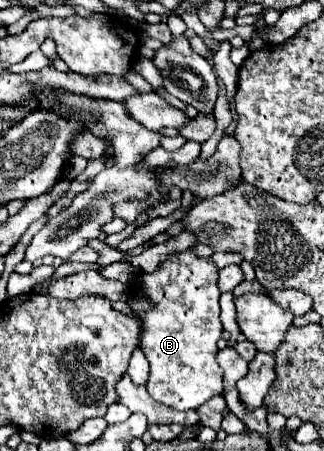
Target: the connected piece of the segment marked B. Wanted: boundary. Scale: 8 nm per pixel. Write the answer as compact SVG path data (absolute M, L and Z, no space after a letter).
M186 249L172 253L156 271L138 273L132 285L152 303L152 307L140 315L140 349L150 363L150 381L146 387L152 399L178 411L188 411L222 395L222 369L216 363L216 341L222 335L216 263Z

